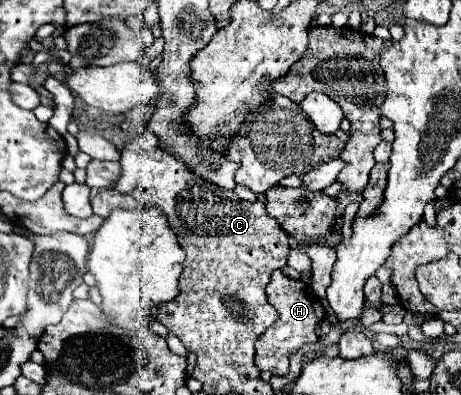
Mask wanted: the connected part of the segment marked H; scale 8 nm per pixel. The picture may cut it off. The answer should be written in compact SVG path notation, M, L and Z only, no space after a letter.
M281 269L273 271L269 285L265 287L265 295L267 295L267 301L277 309L279 317L273 323L273 327L269 327L265 331L265 335L261 335L261 339L257 339L255 363L257 363L259 371L269 371L273 375L287 375L289 357L295 355L301 345L317 341L317 327L325 319L325 311L323 311L319 297L309 287L309 283L305 283L301 279L295 281L295 279L287 277Z

